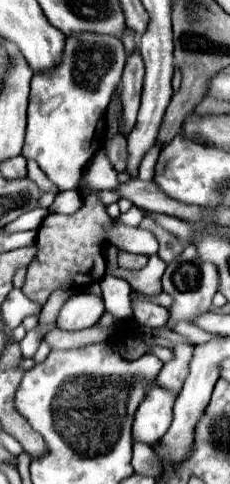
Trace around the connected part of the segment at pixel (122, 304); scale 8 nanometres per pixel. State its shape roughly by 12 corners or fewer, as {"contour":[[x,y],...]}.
{"contour":[[103,277],[105,309],[129,321],[131,287],[125,279]]}

